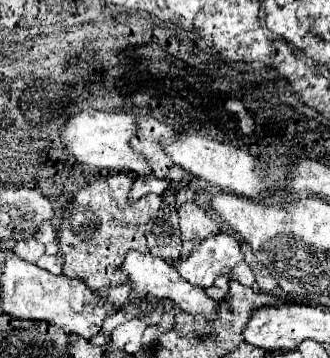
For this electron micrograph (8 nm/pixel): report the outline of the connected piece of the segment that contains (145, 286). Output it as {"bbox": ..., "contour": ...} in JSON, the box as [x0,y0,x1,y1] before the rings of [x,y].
{"bbox":[102,252,220,334],"contour":[[[130,252],[126,256],[126,262],[122,264],[122,270],[128,272],[130,276],[130,282],[136,284],[136,290],[134,290],[134,302],[130,302],[130,306],[126,306],[126,310],[122,310],[122,314],[116,314],[114,318],[108,318],[106,320],[106,326],[102,328],[104,334],[112,332],[116,326],[132,320],[134,316],[140,316],[142,320],[150,322],[150,324],[156,324],[156,312],[160,314],[160,308],[164,304],[166,298],[172,298],[184,312],[196,316],[196,314],[202,314],[208,322],[216,320],[218,318],[218,306],[220,302],[212,300],[204,288],[198,288],[198,286],[192,286],[190,282],[186,282],[168,262],[164,262],[162,258],[156,258],[152,254],[142,254],[142,252]]]}

